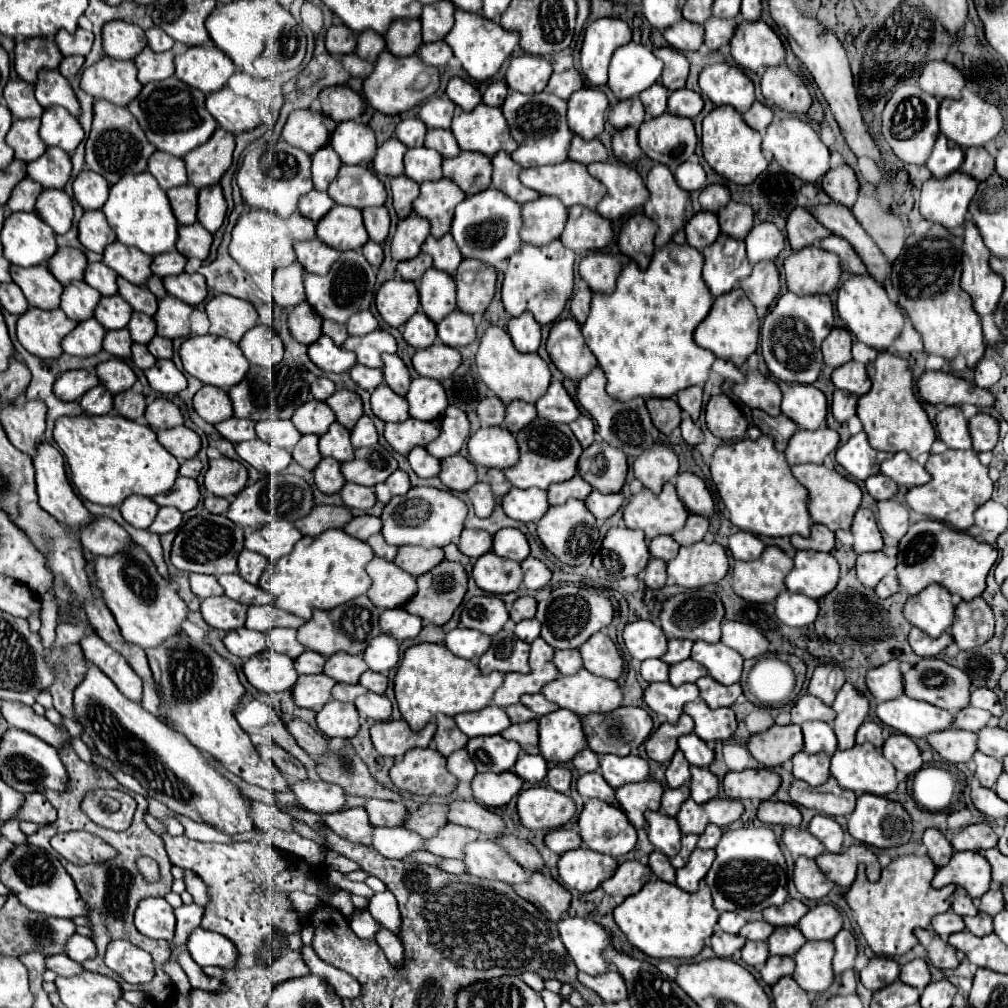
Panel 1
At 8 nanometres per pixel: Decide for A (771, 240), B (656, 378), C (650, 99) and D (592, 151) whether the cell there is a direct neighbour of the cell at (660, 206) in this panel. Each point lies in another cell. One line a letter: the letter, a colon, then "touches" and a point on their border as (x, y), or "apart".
A: apart
B: touches (663, 245)
C: apart
D: apart

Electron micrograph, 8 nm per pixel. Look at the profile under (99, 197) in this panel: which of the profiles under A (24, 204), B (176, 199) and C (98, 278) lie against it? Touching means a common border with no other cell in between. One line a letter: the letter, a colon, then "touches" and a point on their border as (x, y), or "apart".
A: apart
B: apart
C: apart

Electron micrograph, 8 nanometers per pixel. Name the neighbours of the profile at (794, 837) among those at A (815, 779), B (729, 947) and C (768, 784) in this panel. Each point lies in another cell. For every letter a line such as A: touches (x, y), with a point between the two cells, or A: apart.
A: apart
B: apart
C: apart

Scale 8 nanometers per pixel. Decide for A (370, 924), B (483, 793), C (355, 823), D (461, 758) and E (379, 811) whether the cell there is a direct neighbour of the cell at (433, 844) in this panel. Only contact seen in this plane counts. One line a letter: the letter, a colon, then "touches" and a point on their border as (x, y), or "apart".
A: apart
B: apart
C: apart
D: apart
E: apart

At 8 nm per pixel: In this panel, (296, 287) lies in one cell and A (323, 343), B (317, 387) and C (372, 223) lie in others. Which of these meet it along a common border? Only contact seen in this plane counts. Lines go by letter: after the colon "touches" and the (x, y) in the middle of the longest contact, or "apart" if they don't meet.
A: apart
B: apart
C: apart

